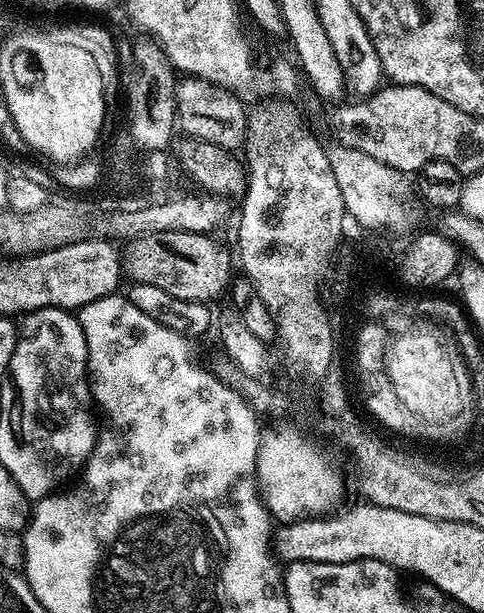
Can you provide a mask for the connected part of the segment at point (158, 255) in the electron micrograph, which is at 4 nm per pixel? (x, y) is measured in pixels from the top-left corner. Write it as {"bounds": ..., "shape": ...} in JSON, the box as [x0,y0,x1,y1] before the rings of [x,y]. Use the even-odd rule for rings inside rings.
{"bounds":[126,230,234,304],"shape":[[[157,230],[133,243],[134,252],[126,270],[132,273],[133,283],[154,284],[162,292],[170,292],[178,300],[212,304],[228,290],[232,282],[234,258],[216,243],[215,237],[185,230]]]}

